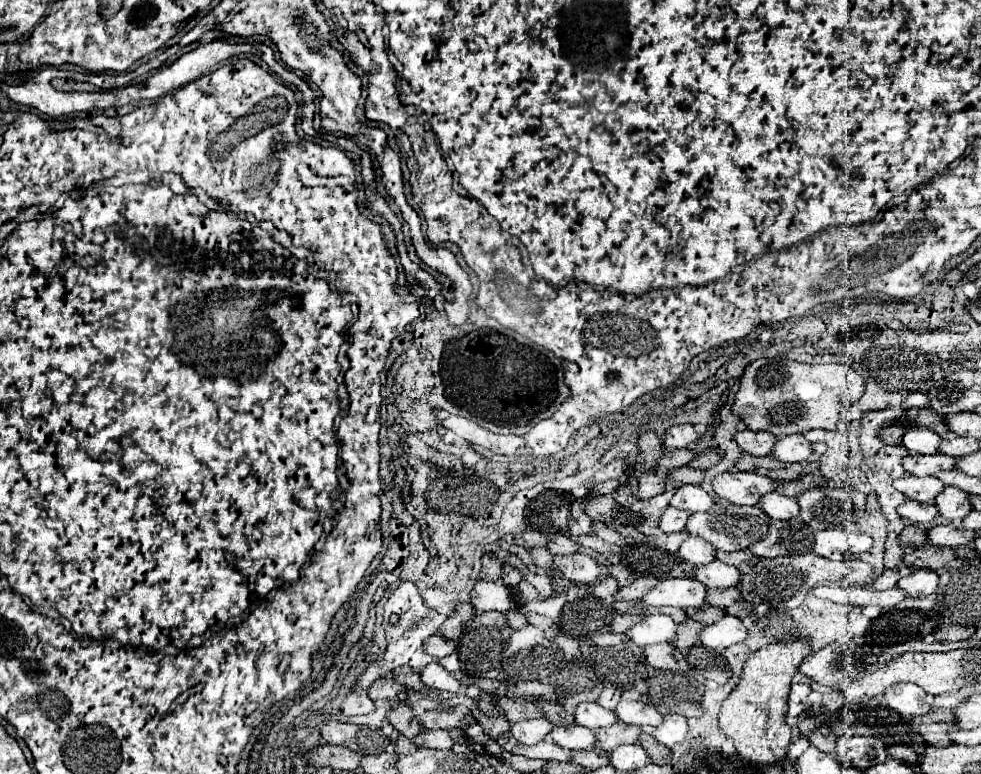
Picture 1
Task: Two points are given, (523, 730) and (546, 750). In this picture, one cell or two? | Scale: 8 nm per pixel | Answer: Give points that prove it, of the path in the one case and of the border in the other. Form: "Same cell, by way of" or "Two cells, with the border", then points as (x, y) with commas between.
Two cells, with the border (519, 744), (532, 746), (536, 745), (536, 743), (539, 743), (540, 741), (543, 741), (545, 738), (548, 737)

